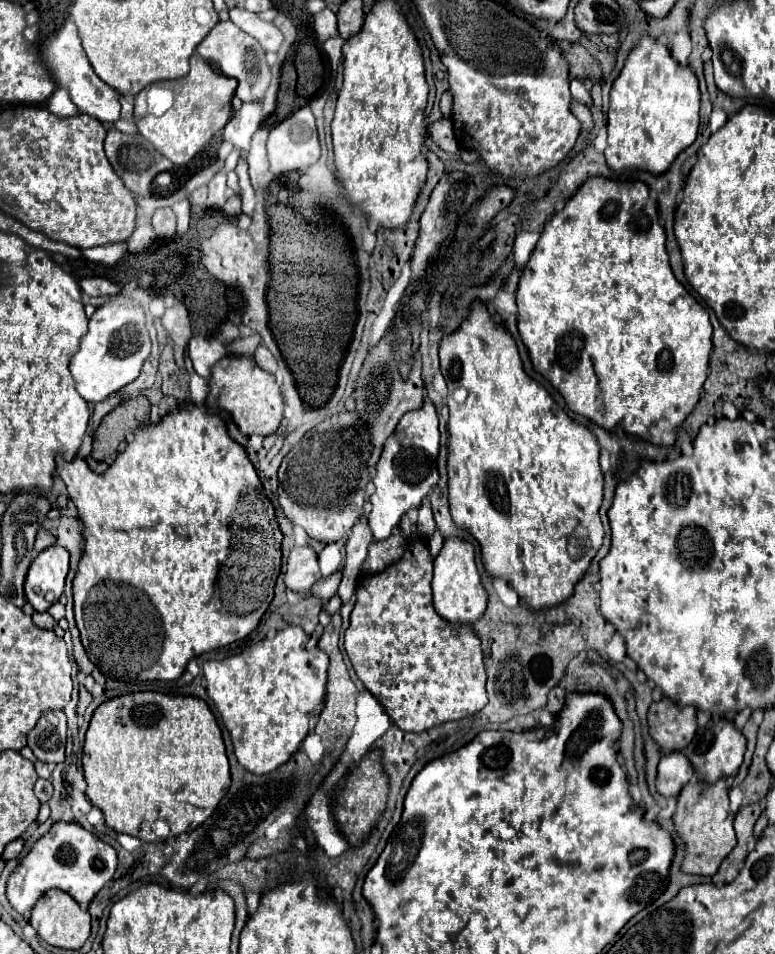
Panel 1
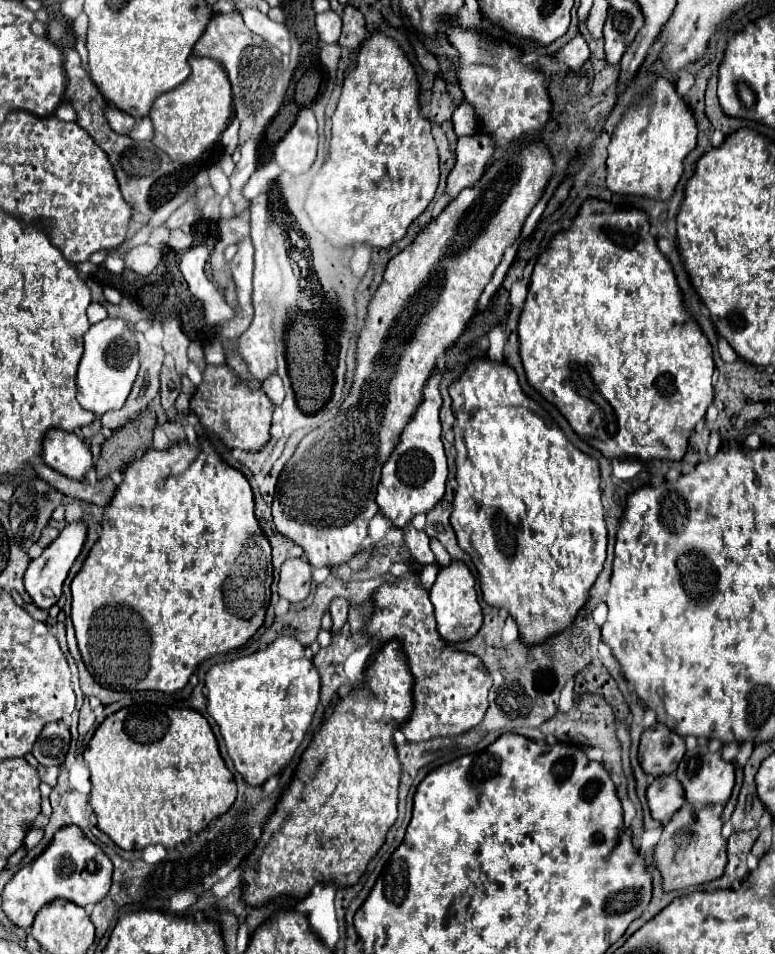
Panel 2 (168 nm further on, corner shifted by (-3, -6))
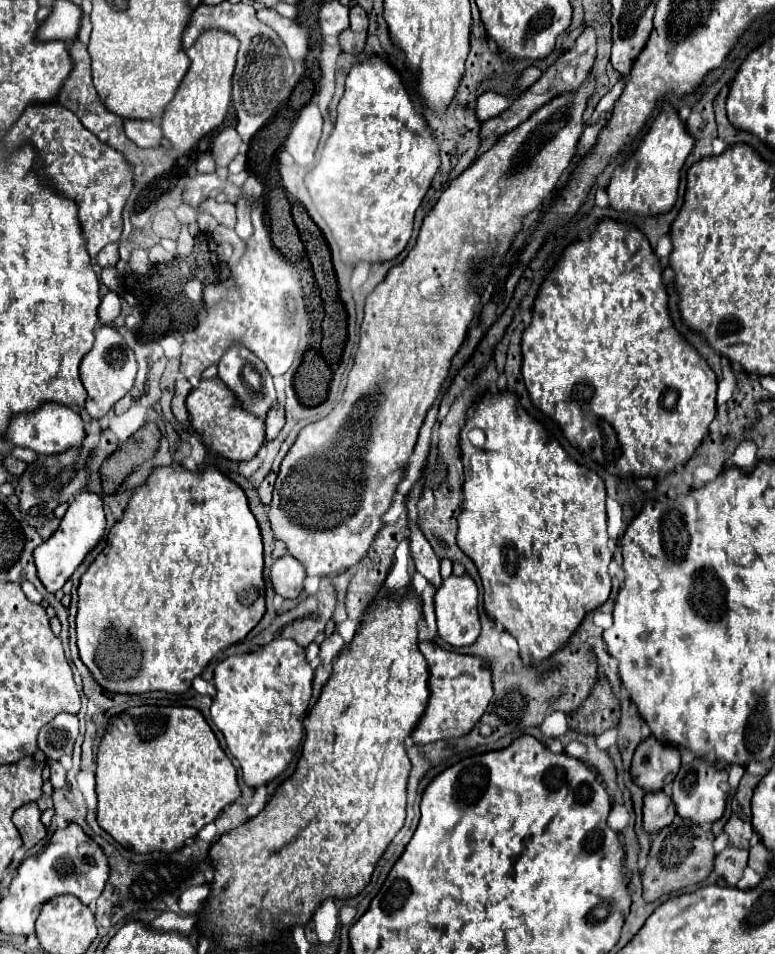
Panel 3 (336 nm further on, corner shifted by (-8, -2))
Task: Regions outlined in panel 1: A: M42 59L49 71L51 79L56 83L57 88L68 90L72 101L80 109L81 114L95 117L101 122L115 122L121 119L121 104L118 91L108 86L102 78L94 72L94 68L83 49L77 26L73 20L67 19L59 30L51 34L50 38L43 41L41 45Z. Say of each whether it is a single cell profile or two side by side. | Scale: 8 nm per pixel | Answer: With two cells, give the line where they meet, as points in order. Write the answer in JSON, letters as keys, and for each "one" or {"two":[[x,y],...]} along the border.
{"A":"one"}

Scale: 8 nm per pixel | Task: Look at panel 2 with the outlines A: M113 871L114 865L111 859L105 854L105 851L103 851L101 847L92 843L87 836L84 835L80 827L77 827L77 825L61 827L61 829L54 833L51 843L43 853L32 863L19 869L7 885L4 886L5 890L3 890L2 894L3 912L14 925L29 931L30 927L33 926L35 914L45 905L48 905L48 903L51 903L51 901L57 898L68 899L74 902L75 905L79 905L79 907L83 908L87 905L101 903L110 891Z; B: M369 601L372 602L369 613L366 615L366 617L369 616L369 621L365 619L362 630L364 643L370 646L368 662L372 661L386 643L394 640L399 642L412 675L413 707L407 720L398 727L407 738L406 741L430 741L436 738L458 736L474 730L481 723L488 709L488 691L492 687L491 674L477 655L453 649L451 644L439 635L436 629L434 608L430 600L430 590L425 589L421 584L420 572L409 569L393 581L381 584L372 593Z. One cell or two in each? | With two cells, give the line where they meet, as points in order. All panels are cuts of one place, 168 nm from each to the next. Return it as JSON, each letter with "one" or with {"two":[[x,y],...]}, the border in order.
{"A":"one","B":"one"}

